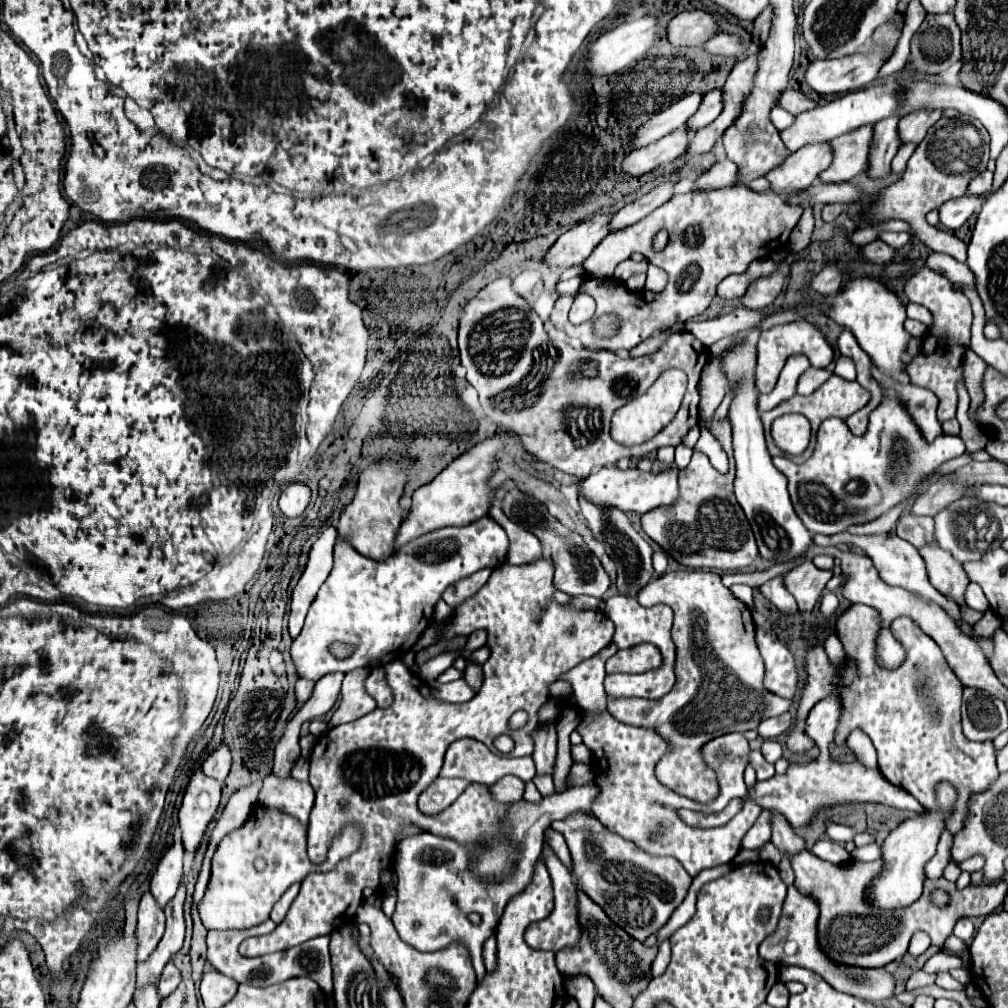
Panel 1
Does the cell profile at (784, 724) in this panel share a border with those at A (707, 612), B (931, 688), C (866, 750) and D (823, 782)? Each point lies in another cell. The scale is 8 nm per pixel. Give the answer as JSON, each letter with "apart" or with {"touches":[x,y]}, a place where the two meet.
{"A":{"touches":[771,717]},"B":{"touches":[791,727]},"C":"apart","D":"apart"}

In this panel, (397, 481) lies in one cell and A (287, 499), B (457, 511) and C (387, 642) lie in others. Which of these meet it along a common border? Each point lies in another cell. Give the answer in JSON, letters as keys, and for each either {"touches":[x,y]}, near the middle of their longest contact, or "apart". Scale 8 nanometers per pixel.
{"A":"apart","B":{"touches":[397,532]},"C":{"touches":[362,554]}}

